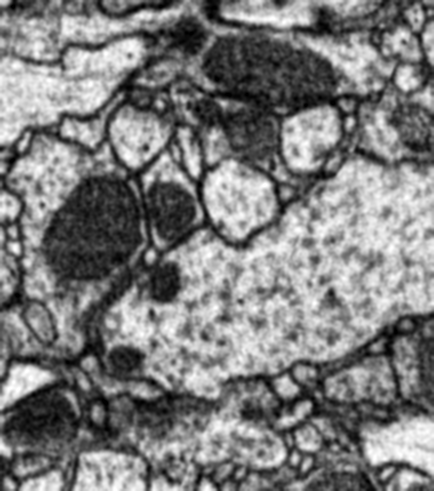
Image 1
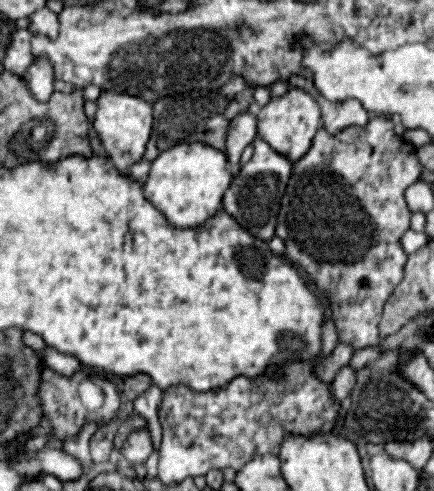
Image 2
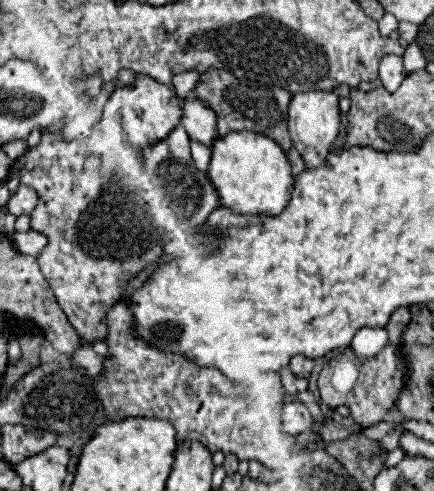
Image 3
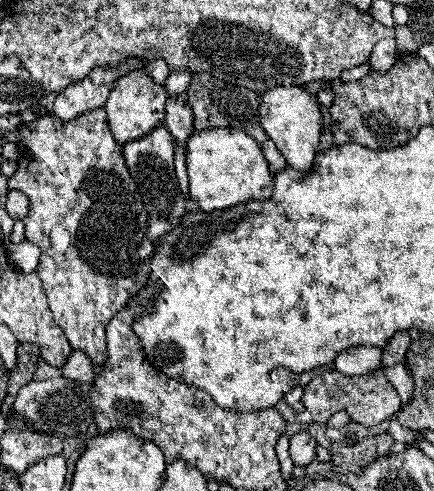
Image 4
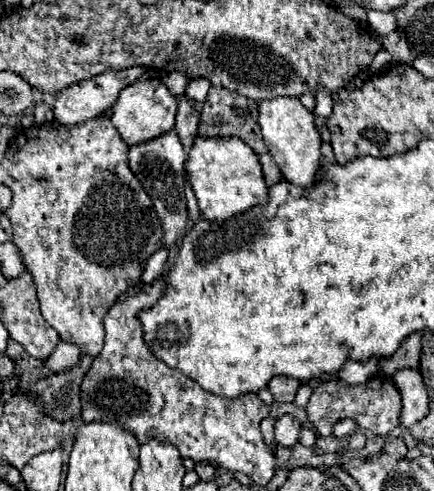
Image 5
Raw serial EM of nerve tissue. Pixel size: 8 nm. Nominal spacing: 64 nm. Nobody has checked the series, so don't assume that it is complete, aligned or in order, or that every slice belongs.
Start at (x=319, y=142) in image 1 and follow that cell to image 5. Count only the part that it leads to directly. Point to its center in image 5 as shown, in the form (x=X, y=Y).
(x=290, y=129)

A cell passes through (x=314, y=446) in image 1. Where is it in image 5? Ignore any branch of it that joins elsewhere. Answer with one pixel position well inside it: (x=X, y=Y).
(x=288, y=428)

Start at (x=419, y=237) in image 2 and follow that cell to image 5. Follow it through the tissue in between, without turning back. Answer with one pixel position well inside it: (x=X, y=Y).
(x=9, y=255)

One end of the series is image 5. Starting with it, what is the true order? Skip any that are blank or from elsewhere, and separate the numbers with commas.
5, 4, 3, 2, 1

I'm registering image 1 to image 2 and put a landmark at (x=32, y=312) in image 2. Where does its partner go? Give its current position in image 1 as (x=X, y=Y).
(x=403, y=301)

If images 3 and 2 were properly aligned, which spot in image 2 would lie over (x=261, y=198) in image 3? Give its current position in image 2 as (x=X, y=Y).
(x=184, y=207)

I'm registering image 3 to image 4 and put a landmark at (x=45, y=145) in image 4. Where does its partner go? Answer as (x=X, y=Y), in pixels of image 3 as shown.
(x=69, y=154)

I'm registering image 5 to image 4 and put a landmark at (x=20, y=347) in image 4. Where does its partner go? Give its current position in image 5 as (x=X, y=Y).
(x=14, y=343)

